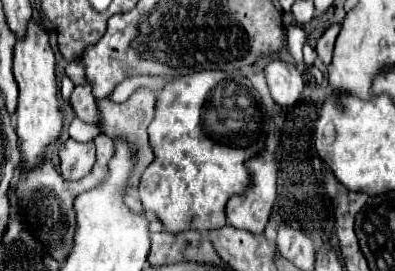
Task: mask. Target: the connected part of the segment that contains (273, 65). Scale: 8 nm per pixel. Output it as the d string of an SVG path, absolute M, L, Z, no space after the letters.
M272 60L264 72L270 94L278 106L292 106L298 102L304 88L304 78L294 64Z

